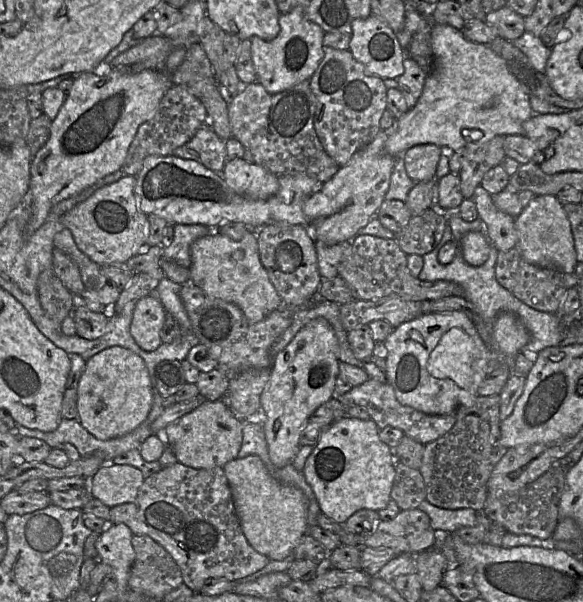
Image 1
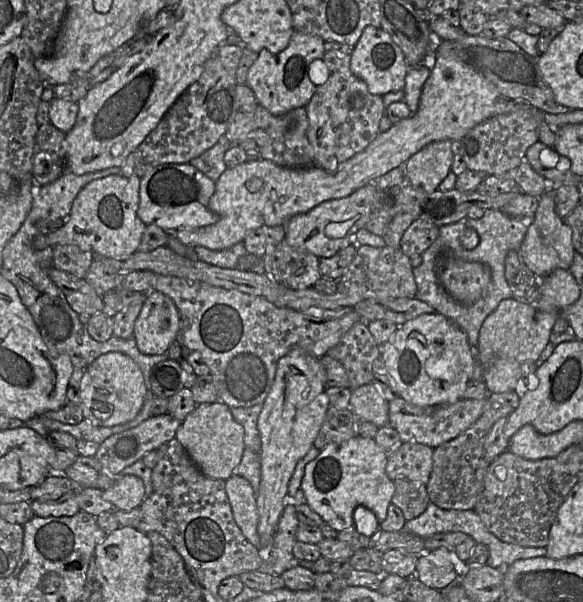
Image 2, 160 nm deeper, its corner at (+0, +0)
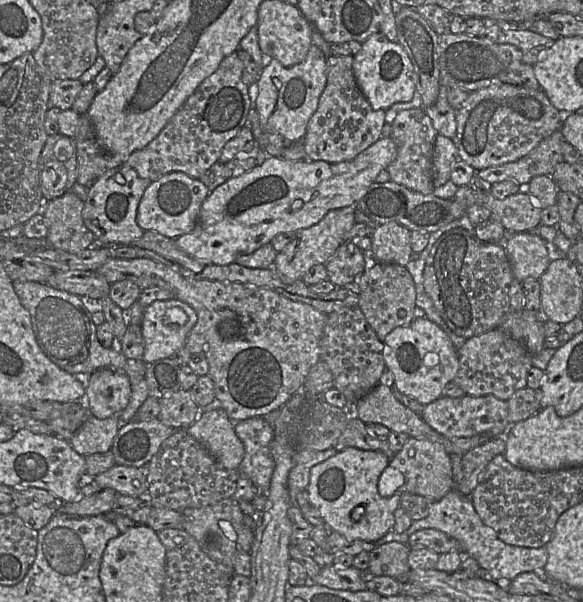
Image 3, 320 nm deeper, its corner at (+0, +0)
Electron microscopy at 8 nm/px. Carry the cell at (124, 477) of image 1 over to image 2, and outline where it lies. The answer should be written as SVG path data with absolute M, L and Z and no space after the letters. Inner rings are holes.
M120 474L113 485L103 491L103 498L114 505L114 510L138 508L146 498L144 483L137 476Z

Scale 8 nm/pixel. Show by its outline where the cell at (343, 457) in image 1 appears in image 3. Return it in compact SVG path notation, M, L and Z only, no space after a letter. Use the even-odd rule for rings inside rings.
M348 447L312 467L307 488L309 502L323 517L331 530L349 539L360 539L368 542L377 542L388 532L393 531L395 511L400 507L402 492L397 490L391 497L384 498L378 491L379 479L390 465L390 458L382 452Z

